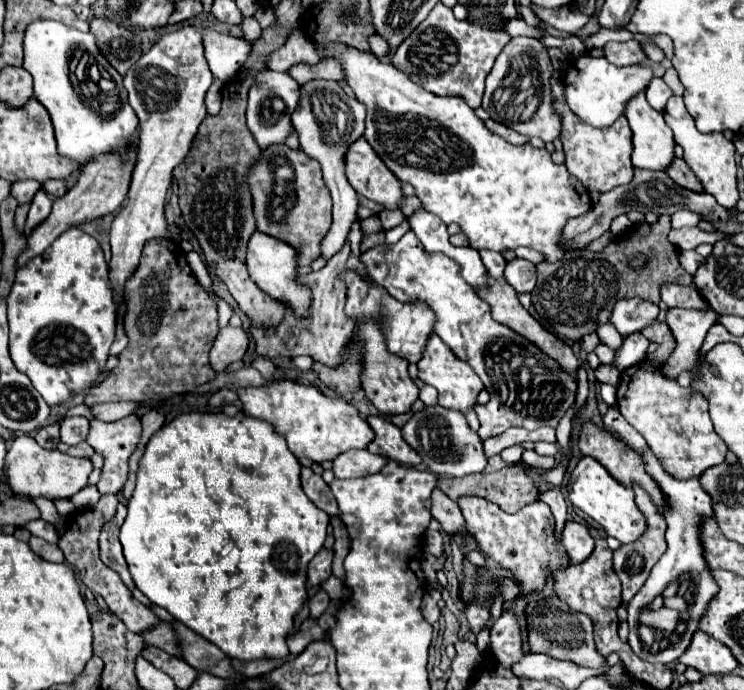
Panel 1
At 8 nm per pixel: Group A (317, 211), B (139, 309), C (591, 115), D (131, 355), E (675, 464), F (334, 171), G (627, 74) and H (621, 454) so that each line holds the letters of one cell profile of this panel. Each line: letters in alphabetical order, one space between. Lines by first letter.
A
B D
C G
E
F
H

